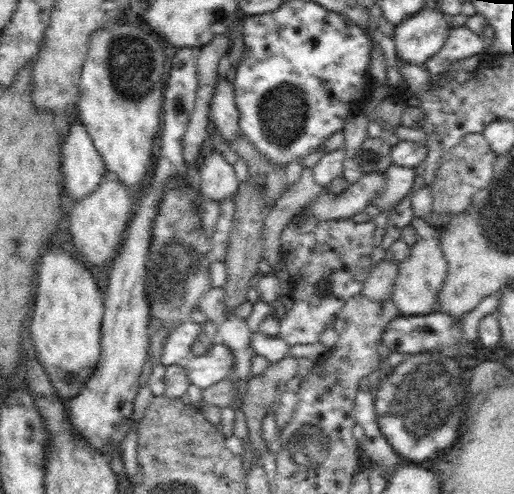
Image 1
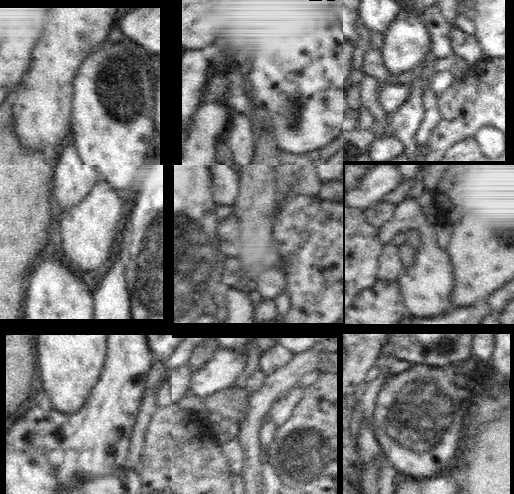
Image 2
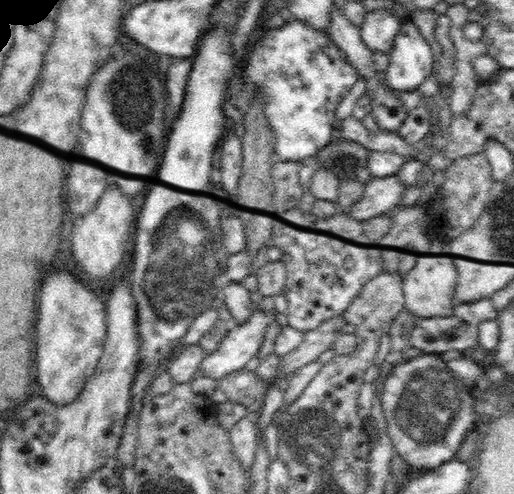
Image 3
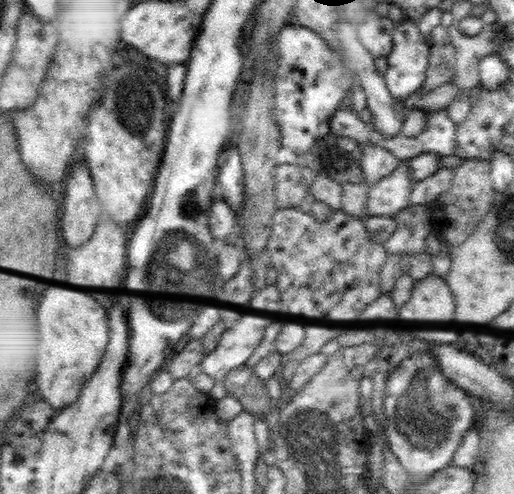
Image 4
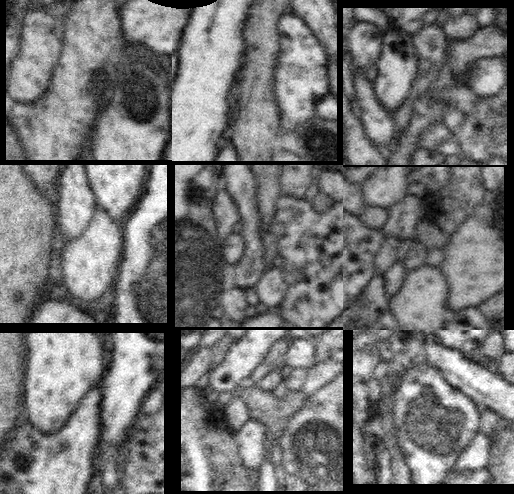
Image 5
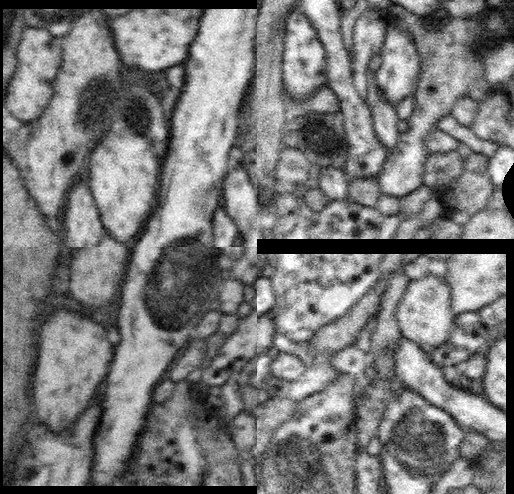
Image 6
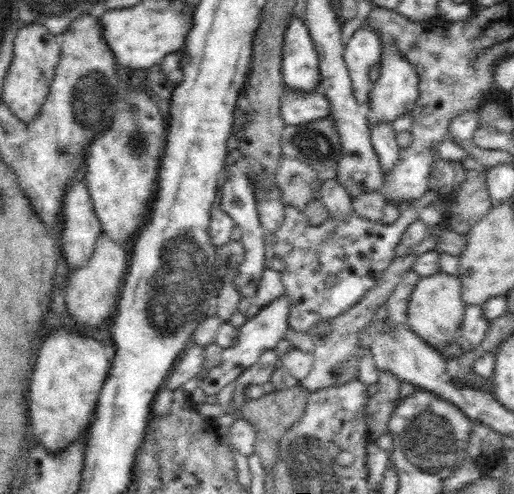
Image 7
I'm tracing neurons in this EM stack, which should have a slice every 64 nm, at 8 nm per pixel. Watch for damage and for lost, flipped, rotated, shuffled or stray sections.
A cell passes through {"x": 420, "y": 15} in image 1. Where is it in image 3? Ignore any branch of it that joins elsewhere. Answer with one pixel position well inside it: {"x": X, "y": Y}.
{"x": 411, "y": 60}

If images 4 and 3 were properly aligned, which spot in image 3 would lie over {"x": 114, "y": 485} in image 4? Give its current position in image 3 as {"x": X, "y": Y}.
{"x": 115, "y": 489}

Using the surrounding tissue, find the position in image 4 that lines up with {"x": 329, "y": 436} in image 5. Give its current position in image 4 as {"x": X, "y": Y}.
{"x": 321, "y": 428}

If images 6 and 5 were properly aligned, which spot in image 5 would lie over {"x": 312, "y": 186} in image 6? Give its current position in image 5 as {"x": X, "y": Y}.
{"x": 315, "y": 192}

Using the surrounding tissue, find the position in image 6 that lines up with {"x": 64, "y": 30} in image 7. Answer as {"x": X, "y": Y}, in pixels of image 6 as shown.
{"x": 67, "y": 39}

